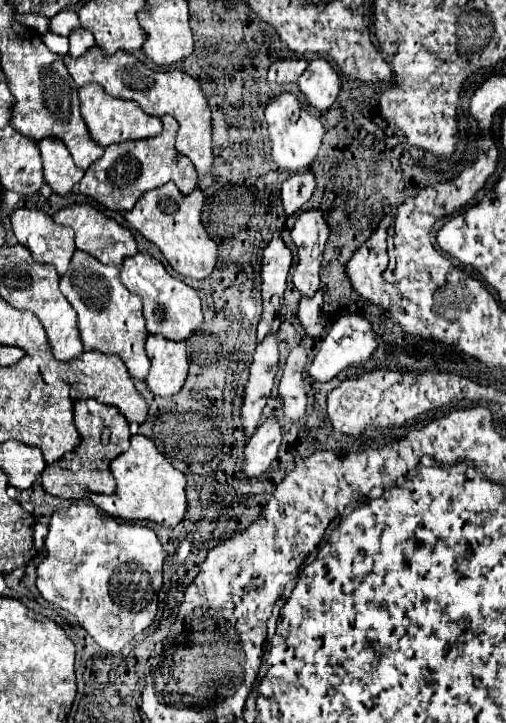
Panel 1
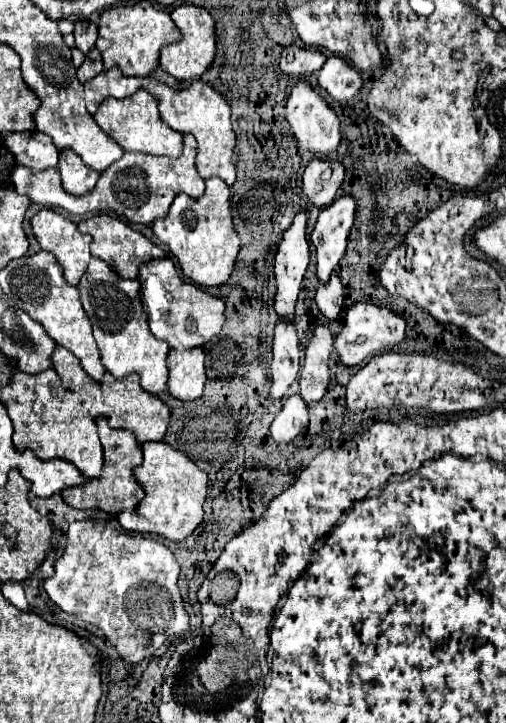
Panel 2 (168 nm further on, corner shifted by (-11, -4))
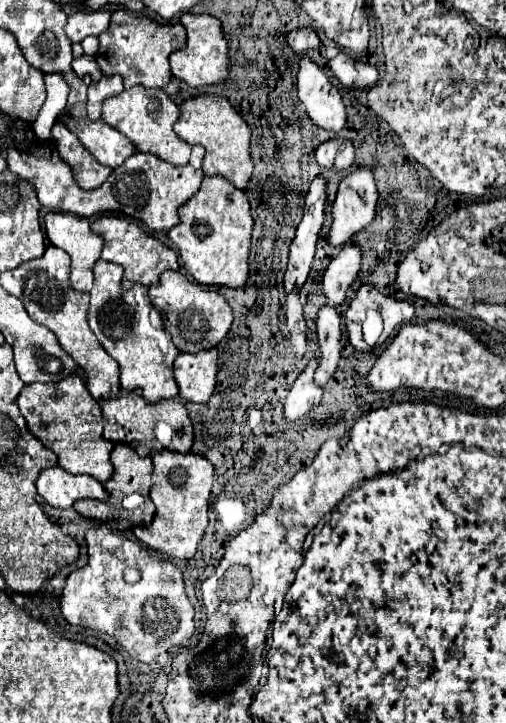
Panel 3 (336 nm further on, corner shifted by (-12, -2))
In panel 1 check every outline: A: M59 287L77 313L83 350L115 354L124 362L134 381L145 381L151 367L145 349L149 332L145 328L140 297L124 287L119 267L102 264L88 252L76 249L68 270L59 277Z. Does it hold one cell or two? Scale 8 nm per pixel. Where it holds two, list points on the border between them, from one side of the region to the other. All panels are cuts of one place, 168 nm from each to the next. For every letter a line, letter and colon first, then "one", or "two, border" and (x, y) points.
A: one

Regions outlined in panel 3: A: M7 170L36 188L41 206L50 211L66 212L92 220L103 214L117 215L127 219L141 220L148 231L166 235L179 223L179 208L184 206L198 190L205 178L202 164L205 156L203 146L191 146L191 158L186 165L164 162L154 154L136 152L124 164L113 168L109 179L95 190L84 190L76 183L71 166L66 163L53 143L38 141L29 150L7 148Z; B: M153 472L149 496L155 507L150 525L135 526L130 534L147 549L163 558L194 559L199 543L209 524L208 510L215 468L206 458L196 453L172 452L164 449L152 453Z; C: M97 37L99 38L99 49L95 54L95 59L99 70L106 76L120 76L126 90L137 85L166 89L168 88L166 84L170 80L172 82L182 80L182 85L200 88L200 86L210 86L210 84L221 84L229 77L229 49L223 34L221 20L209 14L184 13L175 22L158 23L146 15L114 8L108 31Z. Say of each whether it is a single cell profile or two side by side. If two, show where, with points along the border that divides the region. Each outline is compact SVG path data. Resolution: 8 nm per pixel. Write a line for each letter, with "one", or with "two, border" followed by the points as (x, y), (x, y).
A: one
B: one
C: two, border (177, 21), (186, 32), (186, 42), (181, 49), (168, 57), (174, 79)

